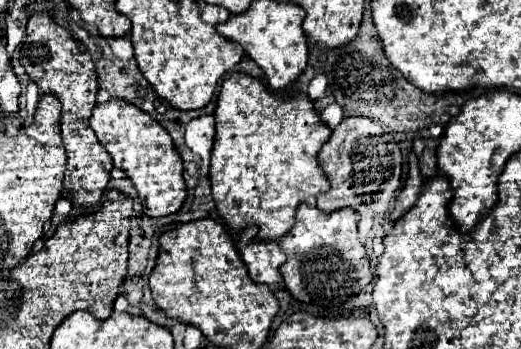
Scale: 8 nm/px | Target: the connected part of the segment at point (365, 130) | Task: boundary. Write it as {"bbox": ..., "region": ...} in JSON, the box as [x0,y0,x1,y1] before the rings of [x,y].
{"bbox":[316,117,402,215],"region":[[[344,117],[344,121],[324,143],[318,163],[324,175],[330,179],[330,189],[318,195],[316,201],[318,209],[322,211],[334,211],[348,205],[360,215],[384,213],[402,185],[402,155],[398,143],[392,139],[392,135],[384,135],[368,117]]]}

